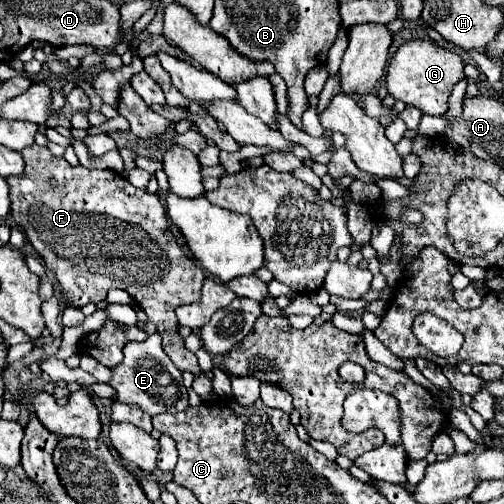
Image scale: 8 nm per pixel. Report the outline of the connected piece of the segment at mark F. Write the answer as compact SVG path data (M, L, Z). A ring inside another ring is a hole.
M33 145L21 151L25 159L25 169L21 175L7 177L9 197L11 197L11 217L17 227L27 235L29 243L37 249L45 267L55 273L61 289L61 303L65 307L83 307L87 303L99 303L107 297L109 289L125 289L137 301L137 305L147 313L149 321L155 323L157 333L163 337L163 349L175 363L179 371L189 371L193 375L201 373L195 353L185 349L183 339L177 333L175 309L185 303L193 303L201 295L201 283L205 279L203 269L185 253L179 243L173 225L169 223L163 205L157 195L145 189L133 187L123 175L115 171L85 169L81 165L71 167L63 157L55 157L47 147ZM49 179L57 181L57 187L49 187Z

